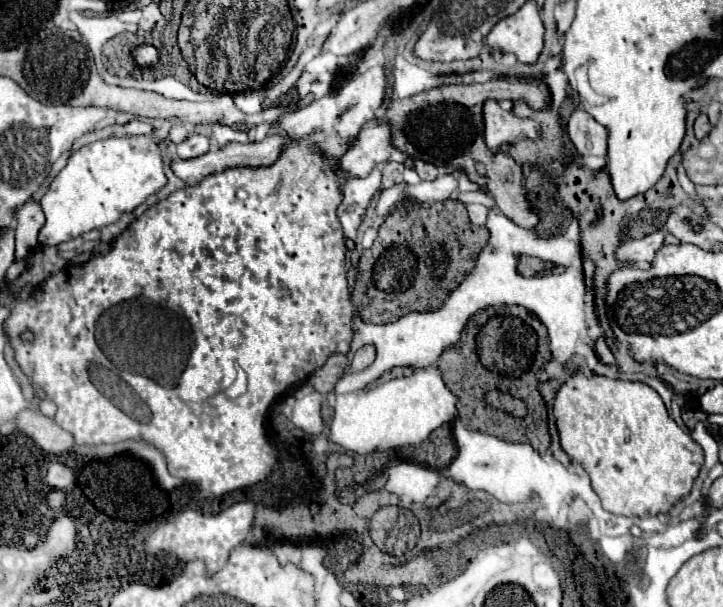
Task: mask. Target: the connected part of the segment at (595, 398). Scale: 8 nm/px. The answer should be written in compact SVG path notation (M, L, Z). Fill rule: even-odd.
M576 373L556 393L554 417L560 445L570 459L578 461L590 475L592 489L608 513L624 517L656 517L668 513L680 499L688 497L704 463L704 451L666 411L660 395L646 383L610 377L584 377Z

